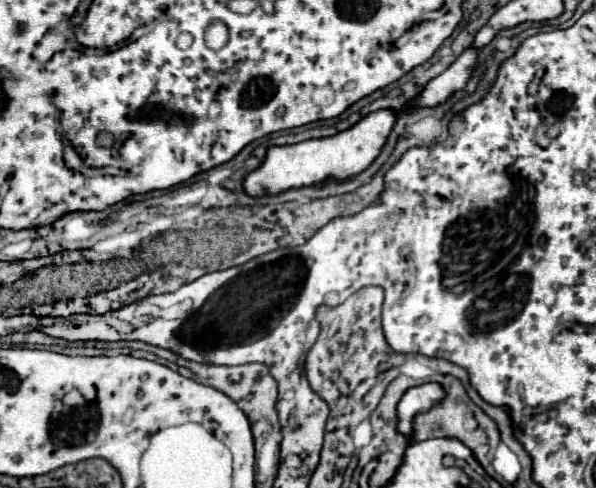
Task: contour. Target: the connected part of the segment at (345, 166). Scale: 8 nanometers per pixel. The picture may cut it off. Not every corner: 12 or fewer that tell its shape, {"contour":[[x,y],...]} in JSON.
{"contour":[[379,110],[333,138],[271,146],[251,196],[357,176],[387,140]]}

